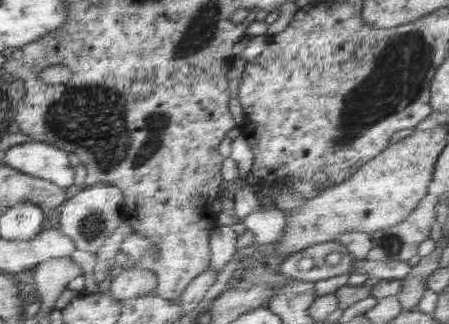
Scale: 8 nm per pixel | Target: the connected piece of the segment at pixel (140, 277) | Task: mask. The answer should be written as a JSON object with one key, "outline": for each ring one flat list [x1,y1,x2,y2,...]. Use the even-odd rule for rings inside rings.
{"outline":[[135,264,113,278,110,284,111,297,122,302,154,291,158,276,150,270,142,270]]}

